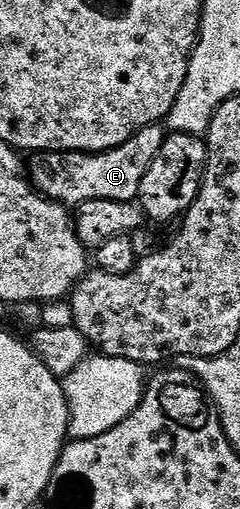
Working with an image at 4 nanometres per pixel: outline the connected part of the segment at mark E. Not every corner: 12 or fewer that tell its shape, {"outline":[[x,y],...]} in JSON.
{"outline":[[142,128],[100,154],[49,150],[36,191],[63,206],[136,202],[166,137]]}

